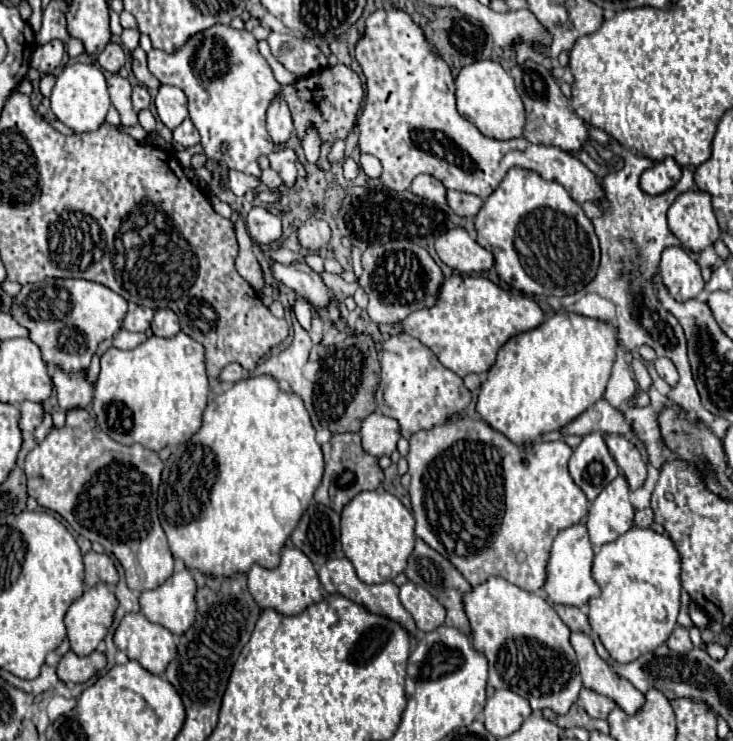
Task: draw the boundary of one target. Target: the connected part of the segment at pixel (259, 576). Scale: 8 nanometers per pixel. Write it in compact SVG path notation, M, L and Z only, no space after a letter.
M282 548L280 564L272 570L260 564L254 564L248 572L248 588L262 610L274 608L280 614L300 614L306 606L322 600L316 570L308 560L308 556L296 548Z

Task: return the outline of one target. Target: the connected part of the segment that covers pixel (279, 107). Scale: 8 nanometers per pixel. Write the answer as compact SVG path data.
M276 94L272 100L268 112L266 112L266 122L268 122L268 132L276 144L284 144L290 138L292 132L292 116L288 110L288 104Z

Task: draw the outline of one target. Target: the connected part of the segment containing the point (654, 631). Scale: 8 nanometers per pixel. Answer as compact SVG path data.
M632 526L616 542L604 544L592 564L600 596L588 602L588 620L616 662L632 662L668 640L680 610L680 556L668 536Z

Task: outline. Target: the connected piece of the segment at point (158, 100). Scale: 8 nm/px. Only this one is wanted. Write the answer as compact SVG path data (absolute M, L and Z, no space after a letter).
M160 86L160 92L158 92L158 96L154 98L154 104L156 104L156 110L158 110L160 120L162 120L170 130L174 130L176 126L180 126L182 120L188 116L186 96L184 96L184 92L182 92L180 88Z

